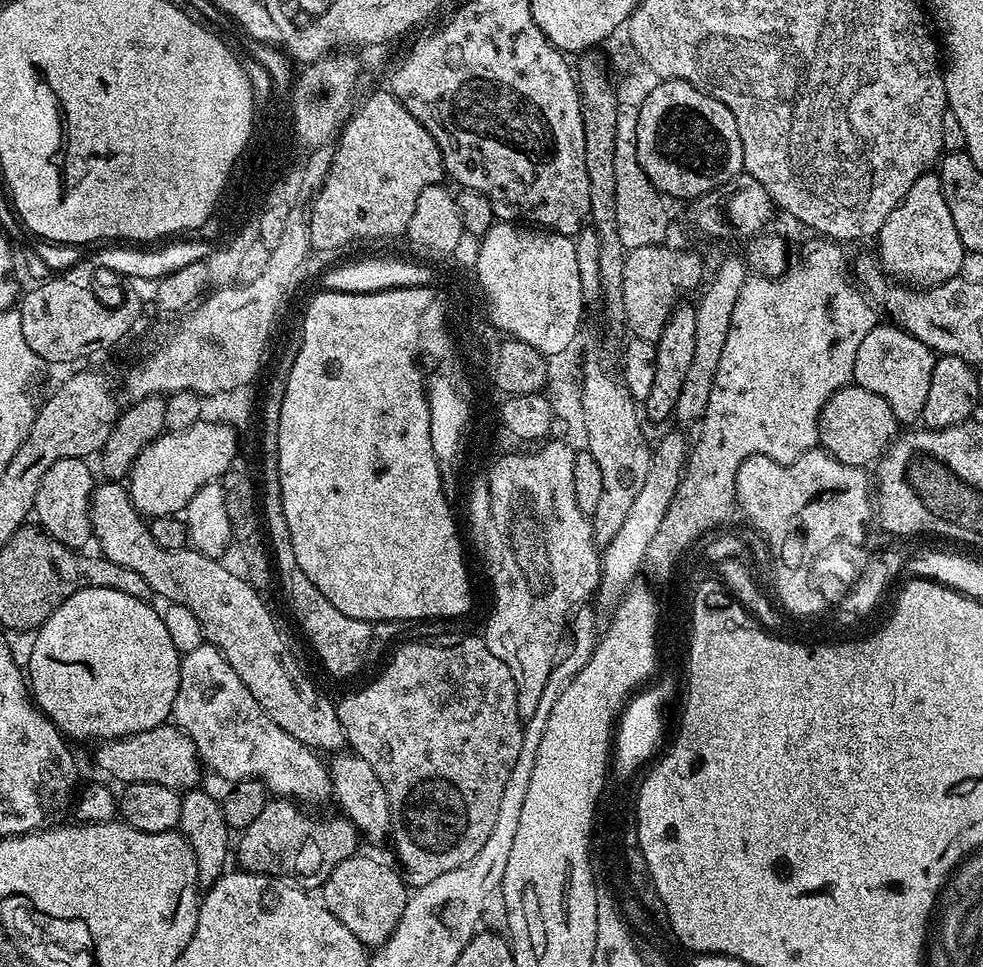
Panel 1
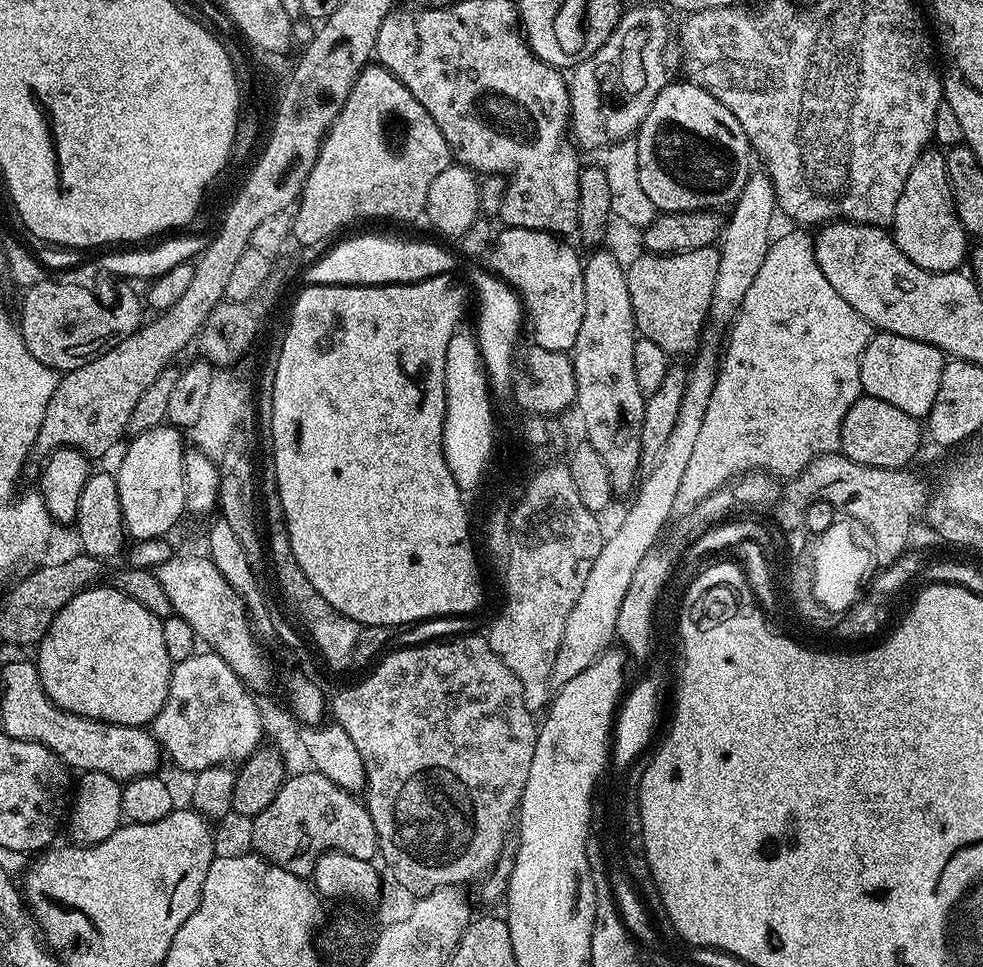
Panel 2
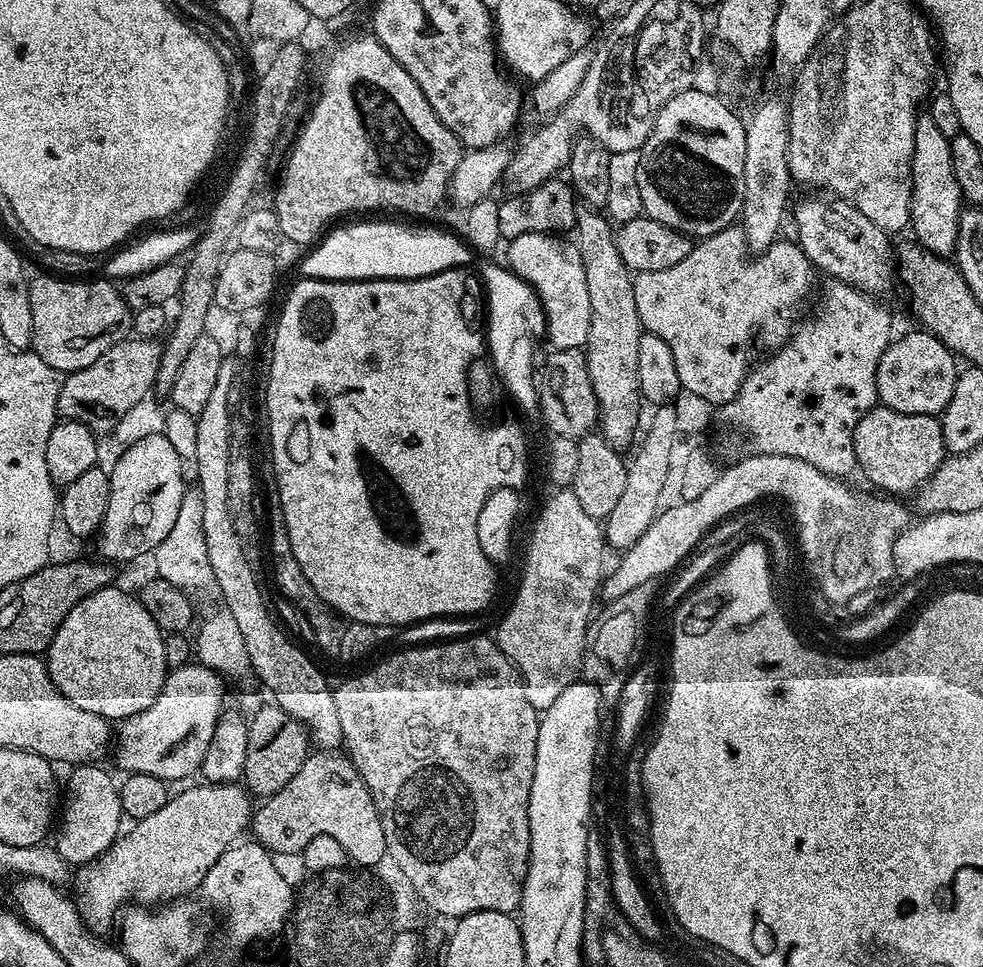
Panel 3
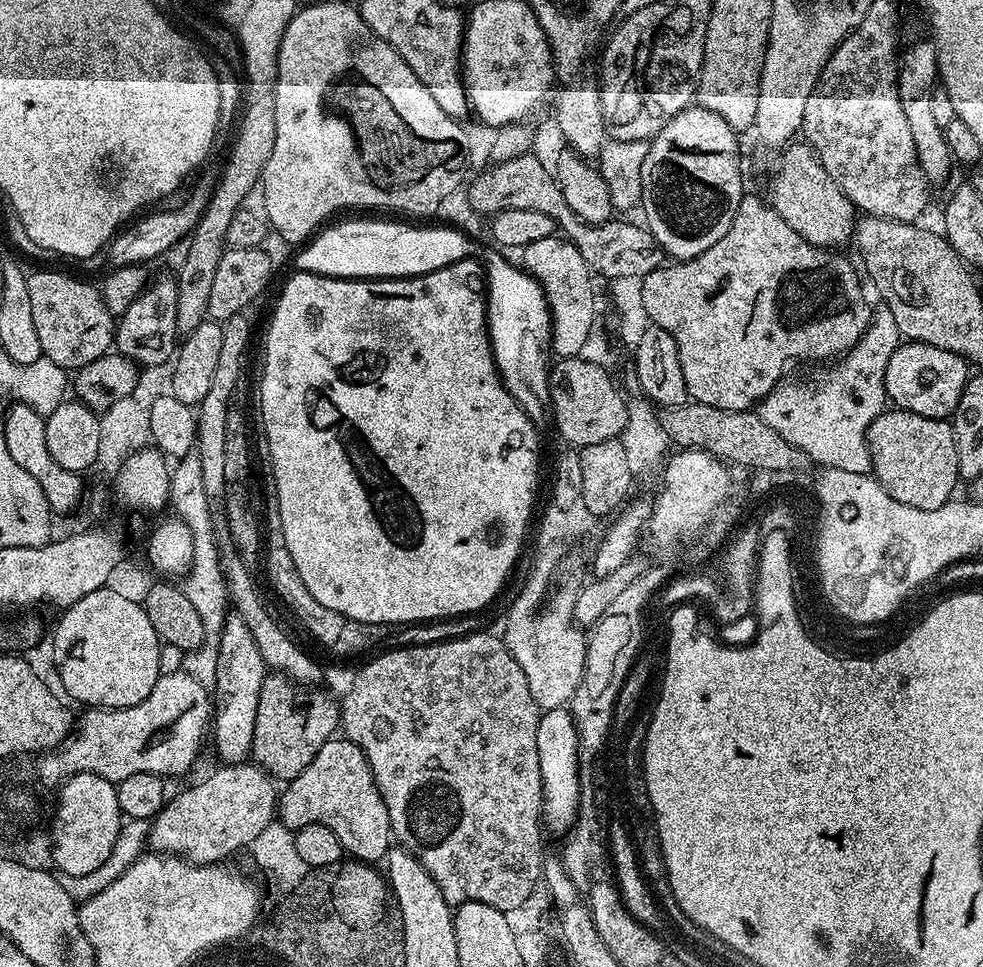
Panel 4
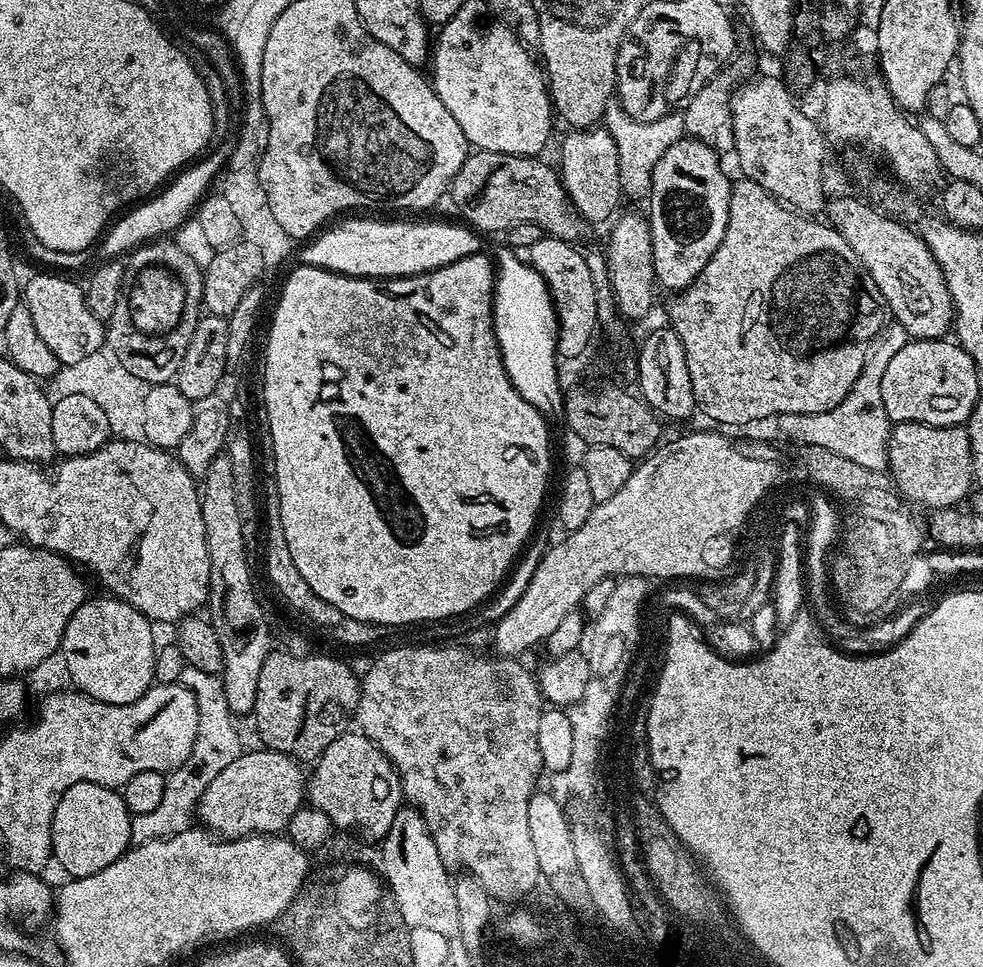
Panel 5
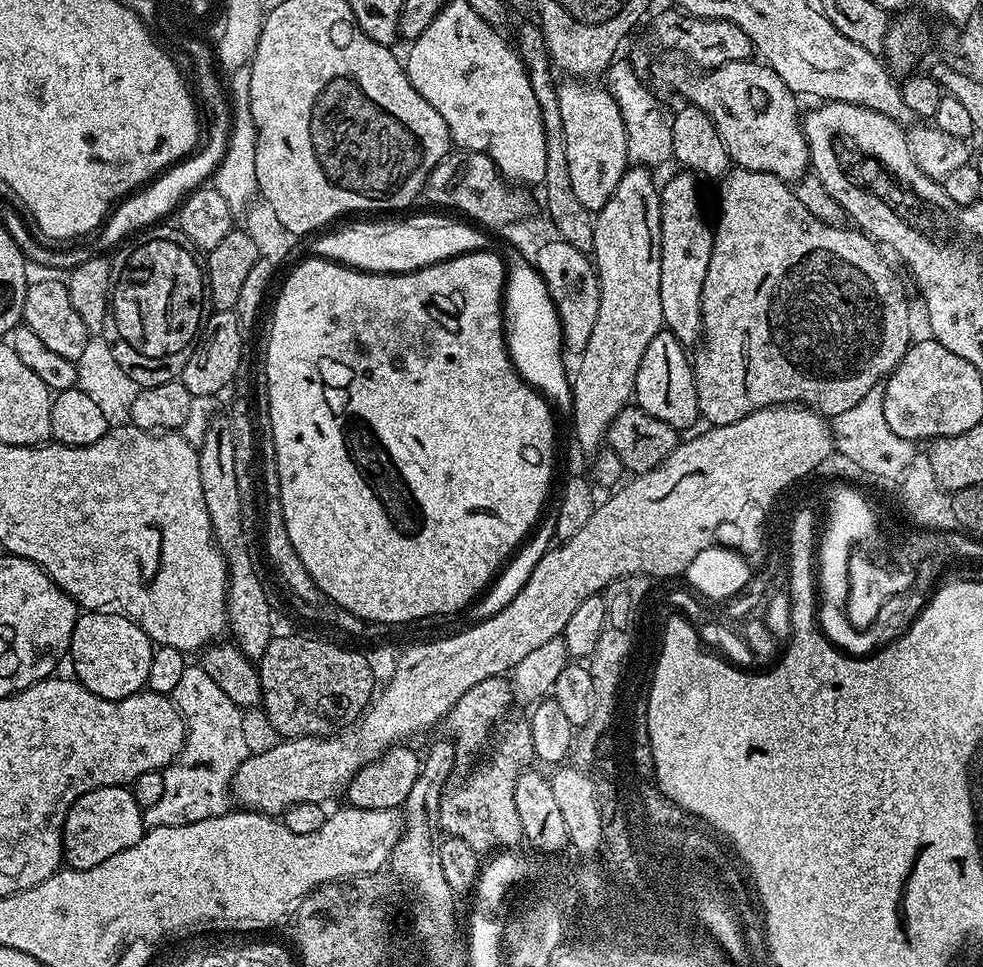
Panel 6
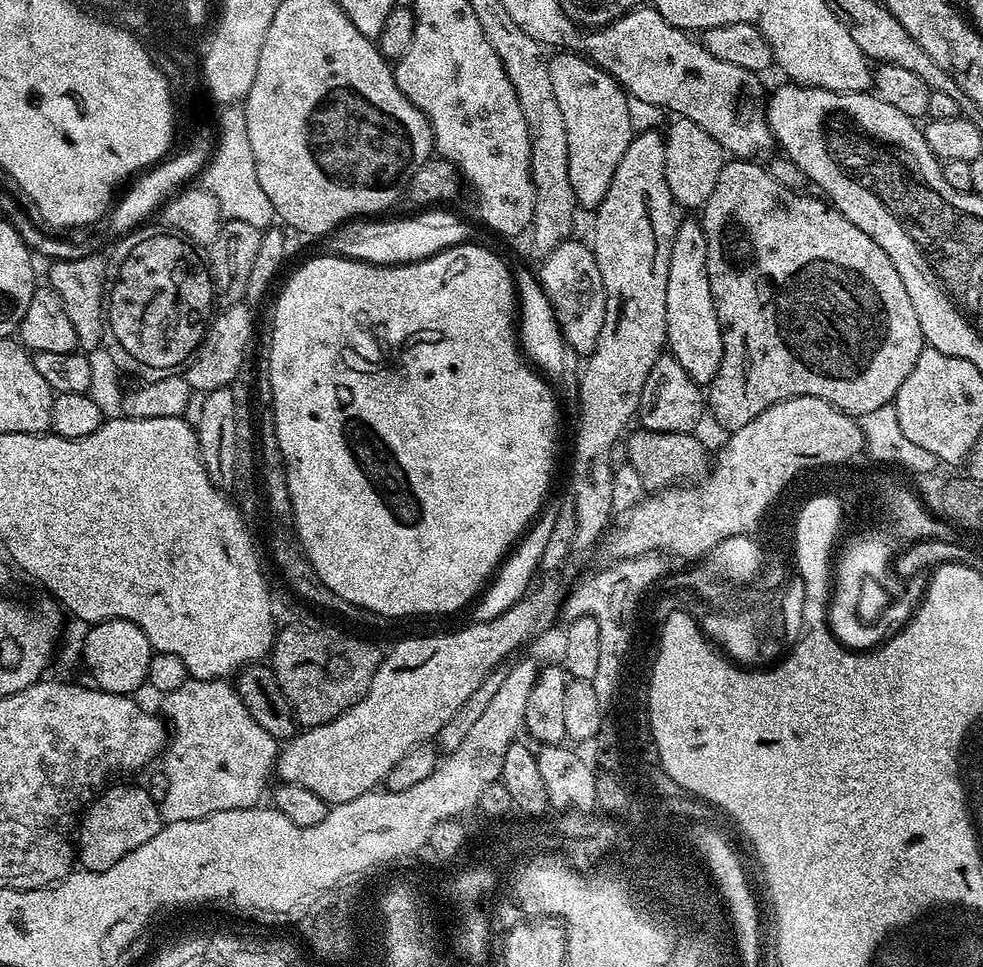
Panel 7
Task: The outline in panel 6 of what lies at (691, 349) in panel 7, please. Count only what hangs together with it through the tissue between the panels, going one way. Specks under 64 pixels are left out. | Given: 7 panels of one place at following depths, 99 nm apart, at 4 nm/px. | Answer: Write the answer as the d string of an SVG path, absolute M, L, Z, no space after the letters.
M687 170L677 171L677 176L669 178L660 188L660 253L662 254L662 318L664 328L678 338L685 346L699 345L702 340L704 323L702 322L702 290L710 266L712 253L713 225L708 225L708 216L704 213L704 204L700 201L700 188L697 177Z

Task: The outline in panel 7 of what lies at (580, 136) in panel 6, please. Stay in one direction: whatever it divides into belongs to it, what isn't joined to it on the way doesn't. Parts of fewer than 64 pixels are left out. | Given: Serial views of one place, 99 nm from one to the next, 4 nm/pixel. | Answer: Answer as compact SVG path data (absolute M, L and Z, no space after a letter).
M567 50L555 54L556 57L548 60L548 69L550 82L554 82L554 98L558 98L562 118L566 118L570 186L576 195L577 205L581 209L594 210L600 205L602 198L606 198L606 190L610 190L610 178L614 178L614 170L618 170L618 162L622 162L622 154L626 154L626 146L630 146L634 135L628 109L629 95L611 74L602 71L587 56Z

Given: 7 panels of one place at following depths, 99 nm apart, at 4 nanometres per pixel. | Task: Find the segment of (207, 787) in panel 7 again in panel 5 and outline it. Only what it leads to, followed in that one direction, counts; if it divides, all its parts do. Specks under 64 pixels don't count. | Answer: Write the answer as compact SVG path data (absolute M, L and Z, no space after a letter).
M184 667L179 683L184 684L194 694L194 702L198 702L198 734L194 738L194 746L182 762L182 766L172 769L166 776L166 794L162 794L162 802L150 814L133 816L130 834L132 844L145 844L151 840L165 840L168 836L177 836L179 832L193 827L194 817L206 786L234 762L242 751L240 732L236 729L237 717L226 702L223 679L217 674L206 674L206 670Z

